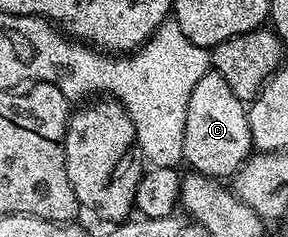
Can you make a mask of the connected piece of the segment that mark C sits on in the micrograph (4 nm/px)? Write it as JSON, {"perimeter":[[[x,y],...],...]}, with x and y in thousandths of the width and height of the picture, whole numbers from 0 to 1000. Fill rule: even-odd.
{"perimeter":[[[726,295],[674,359],[674,392],[660,392],[660,443],[646,443],[646,544],[639,549],[639,662],[635,684],[656,688],[663,717],[733,755],[778,764],[792,738],[816,743],[819,726],[861,684],[878,650],[875,565],[861,523],[861,451],[851,422],[813,409],[813,376],[771,342],[753,300]]]}

